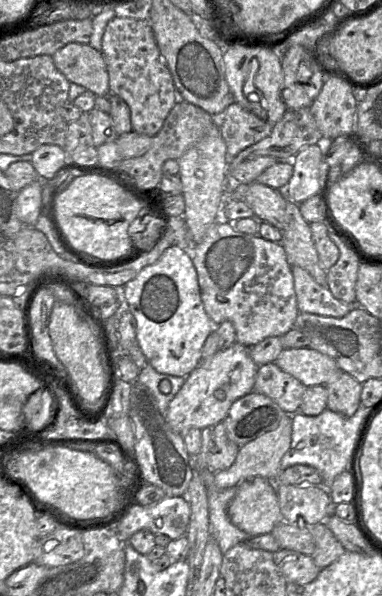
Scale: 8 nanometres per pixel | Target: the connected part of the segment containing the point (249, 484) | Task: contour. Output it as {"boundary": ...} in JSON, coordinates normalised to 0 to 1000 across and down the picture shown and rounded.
{"boundary":[[[683,799],[647,800],[620,812],[594,864],[652,899],[707,894],[741,872],[728,831],[707,805]]]}

